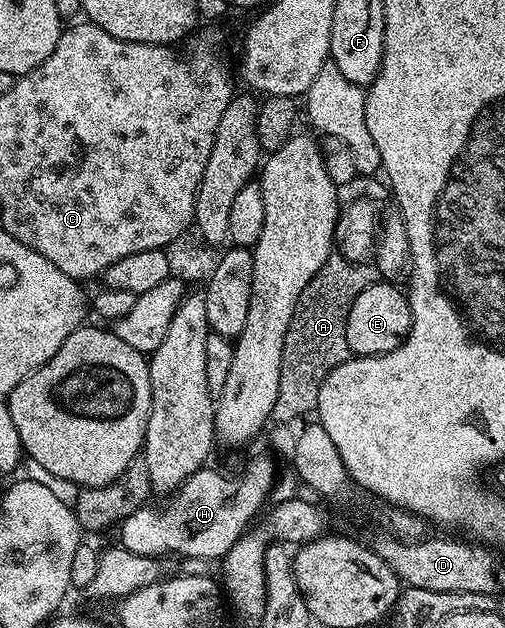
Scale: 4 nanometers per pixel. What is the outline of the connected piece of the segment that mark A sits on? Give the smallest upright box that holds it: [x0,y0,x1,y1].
[272,253,377,424]

